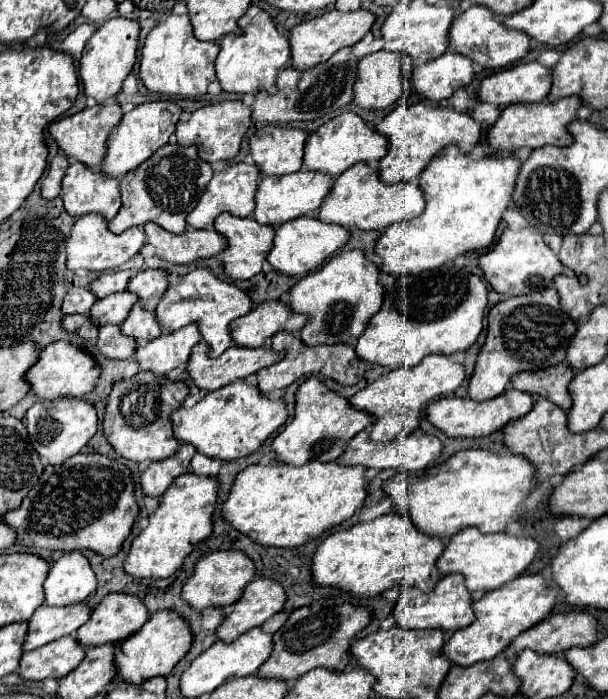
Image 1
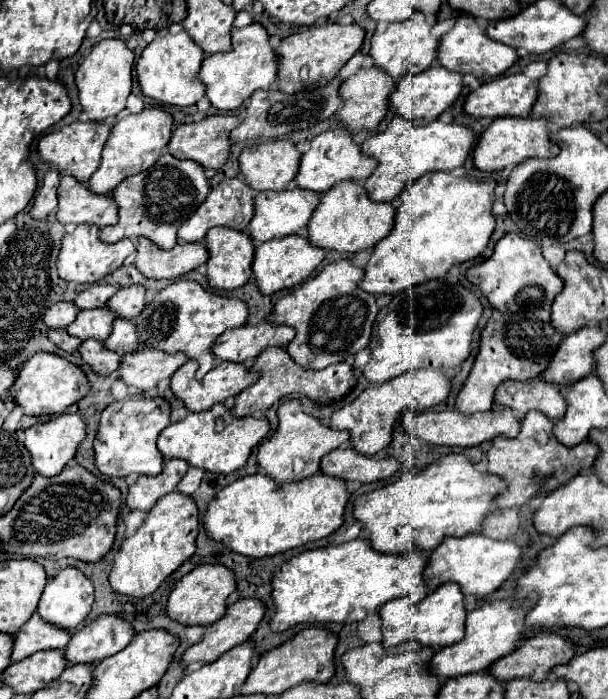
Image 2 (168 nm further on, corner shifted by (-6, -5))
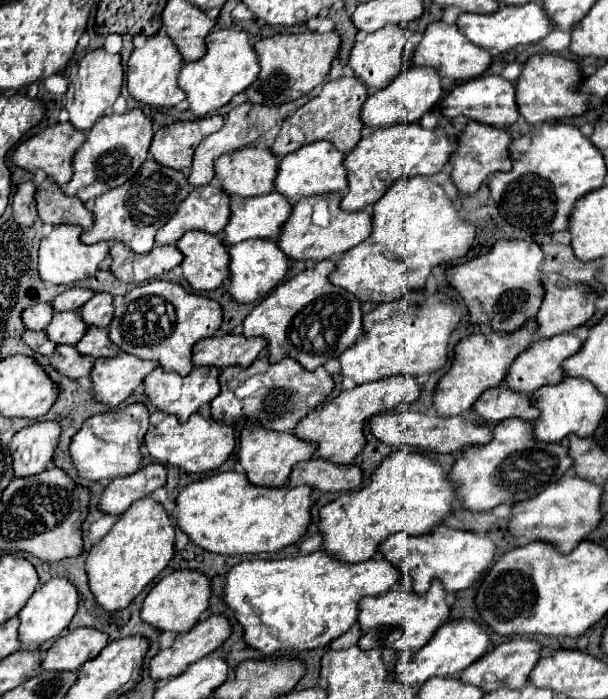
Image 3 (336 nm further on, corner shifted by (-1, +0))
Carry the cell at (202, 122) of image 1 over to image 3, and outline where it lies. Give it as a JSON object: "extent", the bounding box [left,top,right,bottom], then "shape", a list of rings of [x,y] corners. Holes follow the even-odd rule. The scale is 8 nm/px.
{"extent":[150,115,224,171],"shape":[[[208,115],[194,121],[178,121],[166,127],[160,127],[154,133],[150,155],[156,163],[172,167],[176,171],[188,171],[192,165],[192,153],[200,141],[216,133],[224,125],[224,117]]]}

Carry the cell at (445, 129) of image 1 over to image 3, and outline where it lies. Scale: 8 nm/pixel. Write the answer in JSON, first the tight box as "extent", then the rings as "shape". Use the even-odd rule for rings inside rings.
{"extent":[342,125,454,211],"shape":[[[392,125],[376,129],[358,141],[354,151],[344,157],[344,167],[348,171],[348,193],[342,197],[344,211],[362,211],[364,207],[376,203],[386,189],[400,177],[416,175],[434,175],[442,171],[454,151],[452,143],[446,137],[438,137],[430,129],[414,125]]]}

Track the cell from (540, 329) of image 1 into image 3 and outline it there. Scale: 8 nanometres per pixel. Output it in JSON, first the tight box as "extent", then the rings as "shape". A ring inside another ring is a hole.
{"extent":[434,321,536,415],"shape":[[[530,321],[526,327],[514,331],[514,333],[478,333],[462,339],[454,347],[454,361],[446,375],[440,377],[436,389],[434,389],[434,409],[438,415],[462,415],[462,411],[468,411],[472,403],[486,391],[496,385],[500,385],[506,377],[508,367],[512,361],[528,349],[532,343],[532,335],[536,333],[536,323]]]}

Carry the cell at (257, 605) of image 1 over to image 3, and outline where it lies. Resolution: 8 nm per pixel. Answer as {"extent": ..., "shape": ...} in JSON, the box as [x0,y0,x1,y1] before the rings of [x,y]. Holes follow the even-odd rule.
{"extent":[148,615,230,681],"shape":[[[212,615],[194,625],[188,633],[178,635],[172,647],[162,649],[148,663],[148,673],[154,681],[178,677],[188,665],[218,649],[230,635],[230,621],[222,615]]]}

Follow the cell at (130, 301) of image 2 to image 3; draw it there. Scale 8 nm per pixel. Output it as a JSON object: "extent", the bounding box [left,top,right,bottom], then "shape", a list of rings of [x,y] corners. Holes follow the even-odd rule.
{"extent":[80,293,114,329],"shape":[[[94,293],[92,299],[84,303],[84,307],[80,307],[80,317],[84,319],[86,325],[96,325],[100,329],[106,329],[114,313],[112,301],[114,297],[108,293]]]}

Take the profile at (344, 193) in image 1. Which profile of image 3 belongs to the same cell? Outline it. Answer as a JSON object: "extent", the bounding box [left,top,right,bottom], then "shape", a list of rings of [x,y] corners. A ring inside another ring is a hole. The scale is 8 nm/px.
{"extent":[276,195,372,261],"shape":[[[316,195],[316,197],[300,199],[292,207],[288,221],[280,229],[276,245],[288,255],[288,259],[322,261],[322,259],[338,257],[344,251],[348,251],[350,247],[358,245],[360,239],[366,239],[370,235],[370,231],[372,231],[372,217],[366,211],[346,213],[346,211],[340,209],[340,195]],[[322,199],[328,199],[328,207],[330,207],[330,225],[328,227],[318,227],[318,225],[312,223],[312,207]]]}

